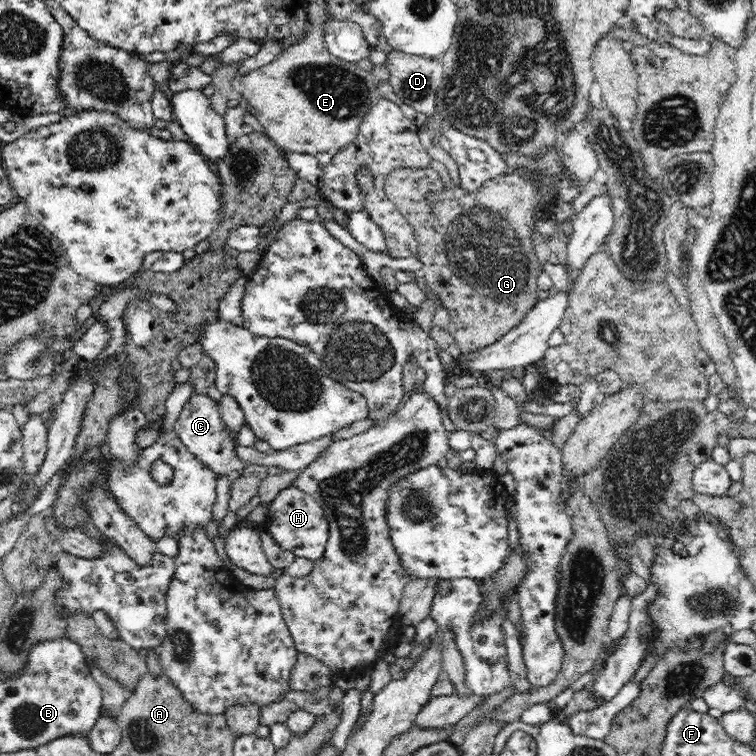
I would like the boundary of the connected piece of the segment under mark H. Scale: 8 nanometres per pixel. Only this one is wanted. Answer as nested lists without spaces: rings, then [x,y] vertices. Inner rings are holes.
[[[292,486],[278,493],[278,496],[268,504],[267,522],[269,531],[276,542],[296,554],[297,557],[313,561],[326,558],[329,540],[329,520],[324,509],[307,492]]]

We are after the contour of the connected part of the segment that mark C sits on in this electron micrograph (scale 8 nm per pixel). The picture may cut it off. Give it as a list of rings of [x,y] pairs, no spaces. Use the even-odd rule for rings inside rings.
[[[207,393],[192,394],[183,405],[180,415],[173,423],[173,429],[178,433],[188,450],[201,463],[212,470],[217,479],[228,479],[228,497],[230,488],[243,475],[248,466],[247,461],[239,455],[239,433],[223,419],[220,405]]]

